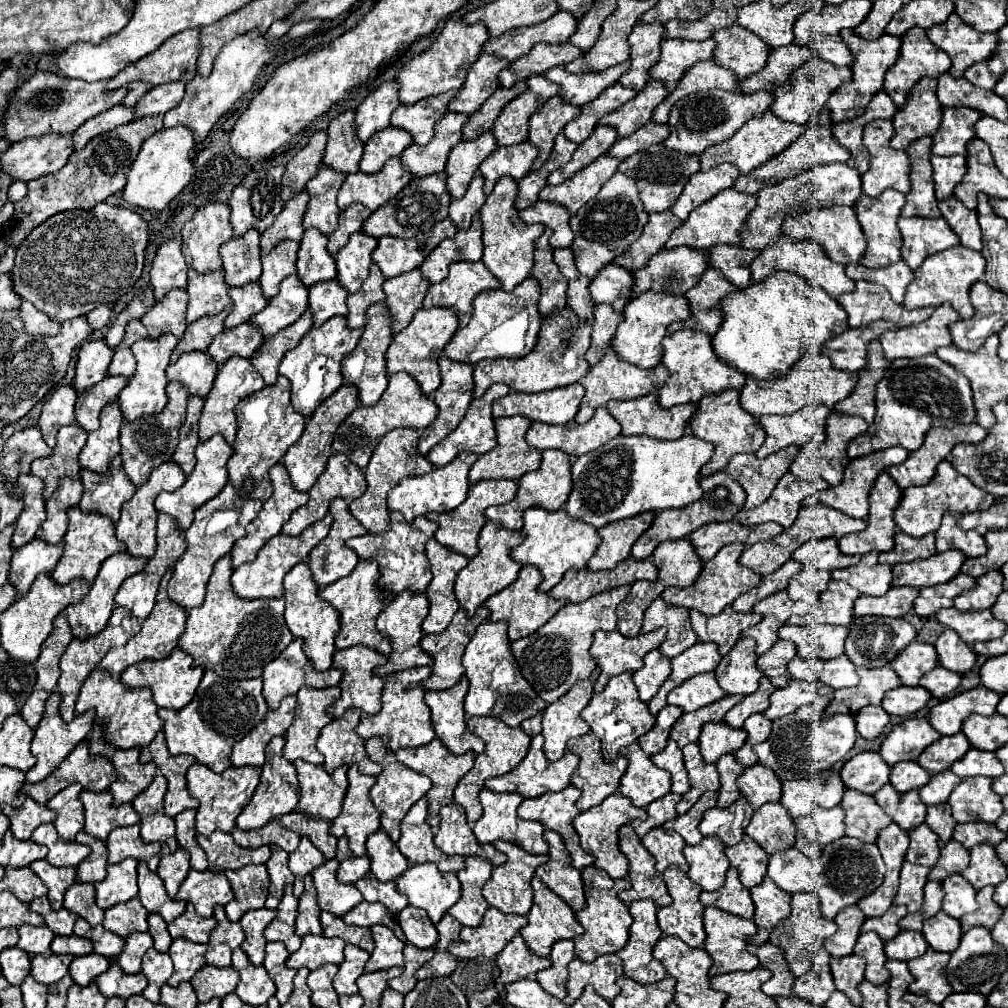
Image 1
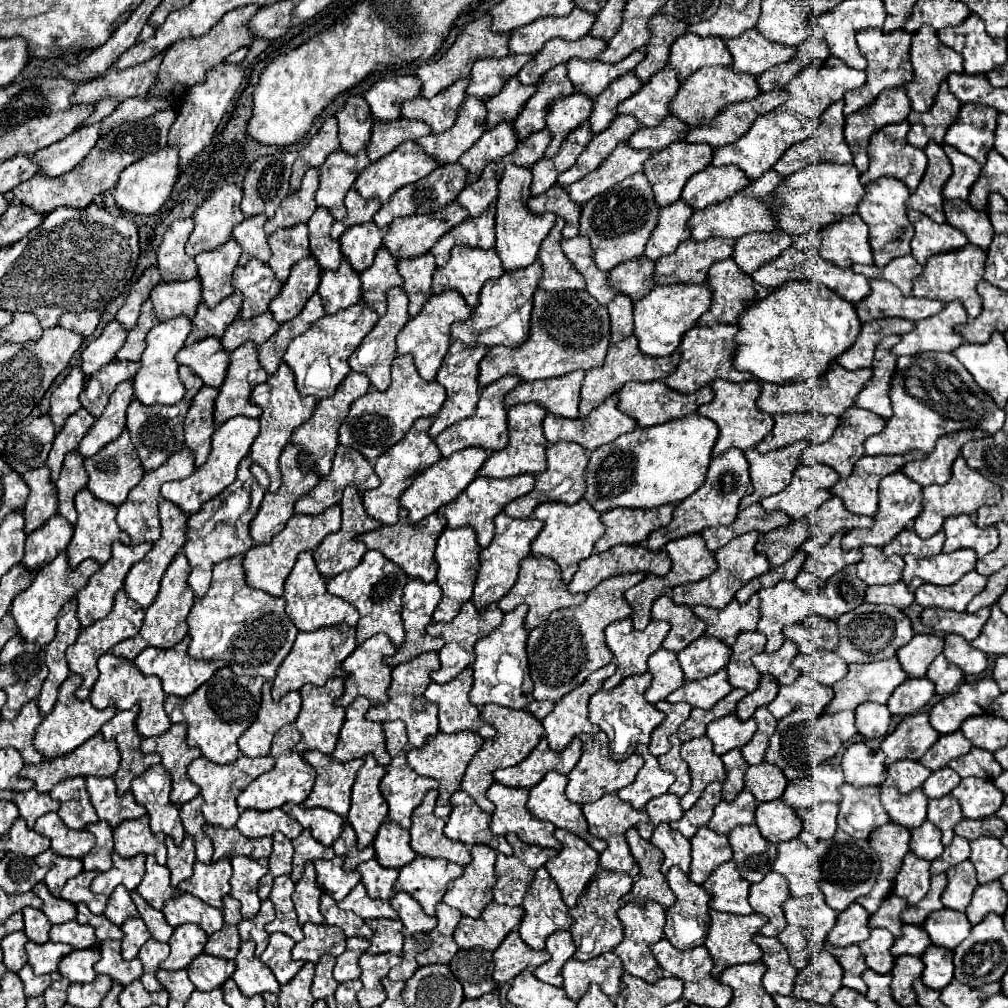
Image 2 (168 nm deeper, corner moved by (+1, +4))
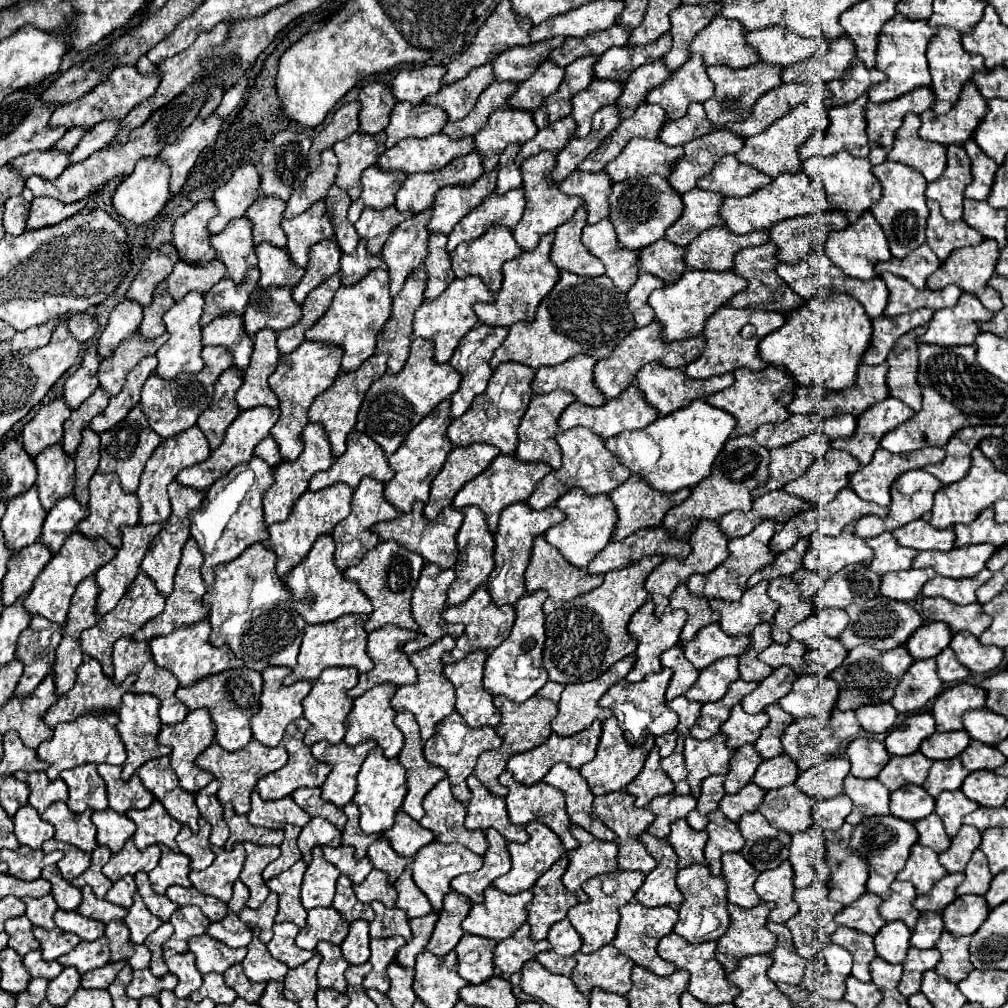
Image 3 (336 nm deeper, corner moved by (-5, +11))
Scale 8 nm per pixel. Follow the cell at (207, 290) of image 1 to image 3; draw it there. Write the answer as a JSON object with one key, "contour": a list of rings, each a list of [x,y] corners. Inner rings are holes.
{"contour":[[[248,217],[230,221],[222,233],[212,237],[212,245],[218,251],[218,259],[226,265],[232,281],[240,283],[246,277],[246,269],[256,267],[252,221]]]}

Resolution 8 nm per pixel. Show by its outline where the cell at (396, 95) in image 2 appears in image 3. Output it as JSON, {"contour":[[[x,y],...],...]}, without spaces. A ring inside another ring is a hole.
{"contour":[[[416,67],[416,69],[402,69],[392,79],[392,91],[398,101],[410,101],[412,105],[424,103],[428,95],[436,95],[442,89],[442,77],[446,67]]]}

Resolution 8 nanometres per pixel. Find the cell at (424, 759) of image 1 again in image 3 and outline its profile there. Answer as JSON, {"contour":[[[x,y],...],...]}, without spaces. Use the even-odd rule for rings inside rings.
{"contour":[[[452,713],[446,721],[448,721],[448,725],[446,727],[438,725],[434,735],[424,743],[424,757],[430,763],[434,763],[446,771],[454,797],[462,803],[468,803],[470,789],[466,785],[466,777],[472,775],[476,759],[480,757],[480,753],[484,753],[488,749],[498,749],[502,745],[502,739],[496,735],[496,731],[492,727],[468,727],[466,721],[458,713]]]}

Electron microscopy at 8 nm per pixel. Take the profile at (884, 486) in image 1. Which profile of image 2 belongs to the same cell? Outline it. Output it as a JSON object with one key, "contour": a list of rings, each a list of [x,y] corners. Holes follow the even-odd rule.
{"contour":[[[900,470],[884,476],[880,480],[880,504],[878,504],[878,512],[874,516],[874,524],[870,528],[856,528],[844,534],[842,538],[842,548],[844,550],[852,550],[852,548],[862,548],[866,544],[870,546],[886,546],[888,542],[892,542],[896,538],[898,532],[902,532],[922,510],[922,486],[918,486],[916,482],[912,482],[910,478],[906,478]]]}

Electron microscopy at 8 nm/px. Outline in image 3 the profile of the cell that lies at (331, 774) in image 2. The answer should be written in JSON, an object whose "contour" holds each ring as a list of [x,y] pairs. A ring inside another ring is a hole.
{"contour":[[[372,739],[354,747],[348,747],[346,743],[330,745],[326,741],[318,741],[312,745],[312,755],[318,761],[326,761],[328,765],[332,765],[332,771],[322,785],[322,797],[326,801],[338,807],[344,807],[348,801],[352,801],[356,793],[356,775],[372,747],[376,747],[376,741]]]}

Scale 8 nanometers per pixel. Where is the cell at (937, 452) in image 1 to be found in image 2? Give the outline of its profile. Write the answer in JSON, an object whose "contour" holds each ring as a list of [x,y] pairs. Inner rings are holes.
{"contour":[[[958,430],[948,436],[940,436],[936,440],[936,446],[930,454],[926,454],[924,460],[908,462],[902,466],[902,474],[912,478],[920,486],[930,484],[944,484],[946,478],[950,478],[950,464],[960,454],[960,448],[968,440],[984,438],[988,436],[982,430]]]}

